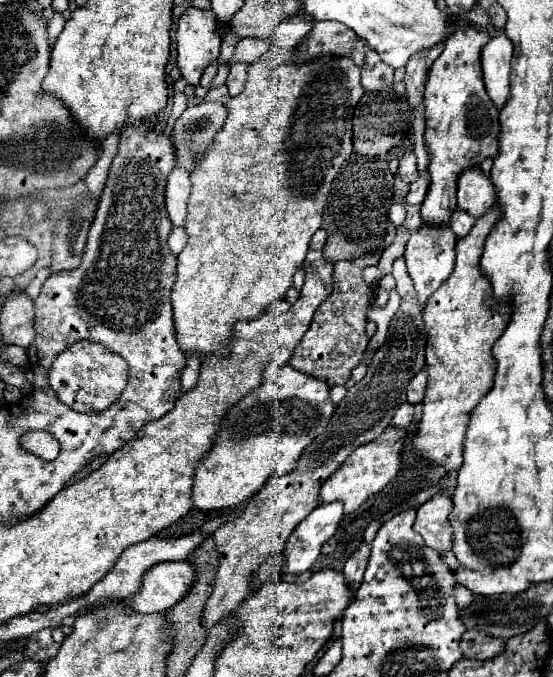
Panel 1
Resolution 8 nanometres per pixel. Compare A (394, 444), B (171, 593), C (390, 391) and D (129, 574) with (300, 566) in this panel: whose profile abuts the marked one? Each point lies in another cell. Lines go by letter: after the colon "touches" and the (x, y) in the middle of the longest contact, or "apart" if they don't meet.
A: touches (337, 501)
B: apart
C: touches (297, 524)
D: apart

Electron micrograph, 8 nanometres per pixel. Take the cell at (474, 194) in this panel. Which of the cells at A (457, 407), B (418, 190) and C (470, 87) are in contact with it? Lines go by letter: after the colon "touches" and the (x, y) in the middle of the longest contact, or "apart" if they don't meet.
A: touches (485, 212)
B: apart
C: touches (457, 178)

